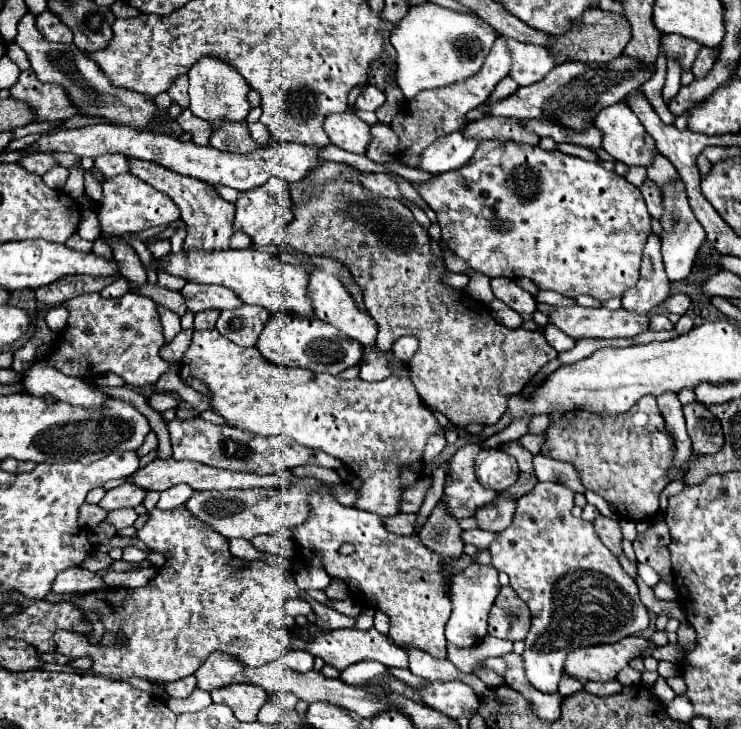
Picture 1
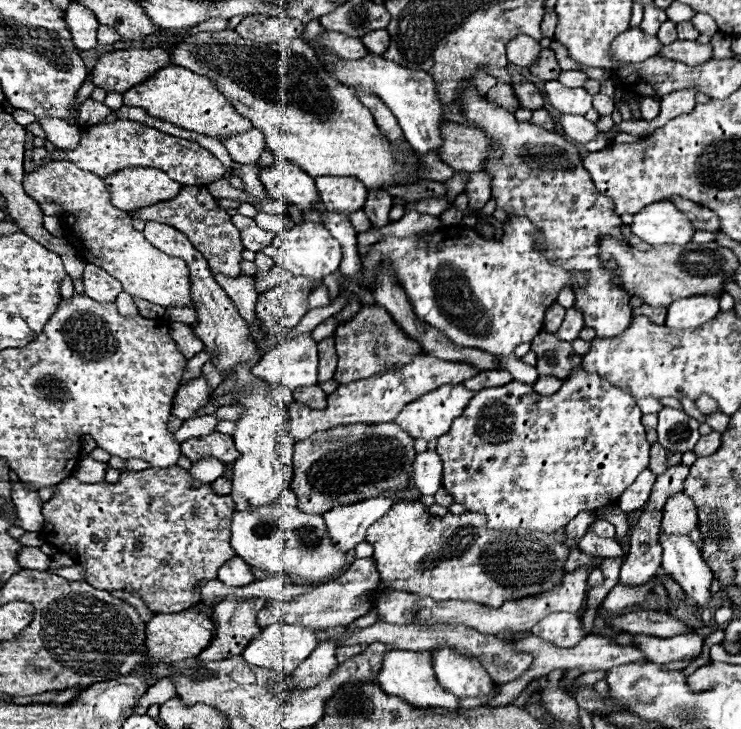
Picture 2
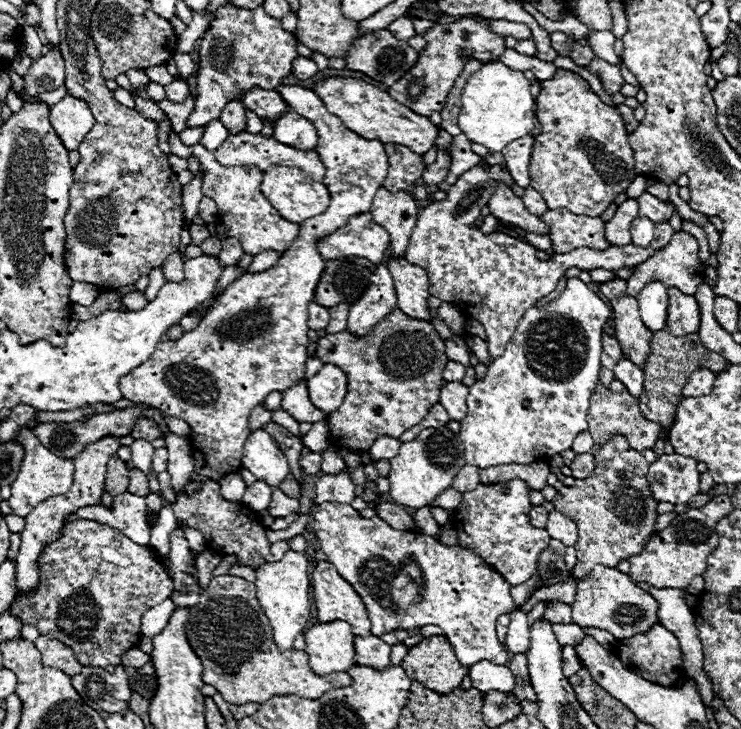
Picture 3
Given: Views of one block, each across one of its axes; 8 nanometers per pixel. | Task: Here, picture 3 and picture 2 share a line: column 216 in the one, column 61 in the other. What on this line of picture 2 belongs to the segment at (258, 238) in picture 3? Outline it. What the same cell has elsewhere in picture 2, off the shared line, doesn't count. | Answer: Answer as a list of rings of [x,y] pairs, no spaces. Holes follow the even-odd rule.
[[[46,162],[26,174],[22,186],[38,204],[56,202],[64,208],[68,242],[88,264],[100,266],[114,276],[122,284],[124,292],[164,308],[192,306],[186,262],[160,252],[144,238],[142,232],[134,230],[132,218],[110,204],[110,194],[102,178],[72,166],[72,162]]]

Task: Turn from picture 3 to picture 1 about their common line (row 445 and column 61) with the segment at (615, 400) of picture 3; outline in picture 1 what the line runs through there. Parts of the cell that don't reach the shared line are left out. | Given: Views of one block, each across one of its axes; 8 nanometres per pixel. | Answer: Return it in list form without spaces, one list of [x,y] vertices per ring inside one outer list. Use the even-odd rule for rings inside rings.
[[[186,504],[168,512],[152,510],[148,522],[138,530],[138,538],[148,548],[156,548],[156,552],[166,558],[164,566],[158,570],[152,582],[142,588],[104,588],[68,600],[82,612],[84,622],[90,622],[88,612],[96,612],[100,622],[104,624],[104,630],[112,632],[114,642],[110,646],[90,644],[90,638],[86,634],[56,630],[52,636],[56,642],[56,652],[72,660],[92,658],[92,670],[110,680],[126,680],[136,676],[164,684],[194,674],[212,650],[240,656],[244,664],[252,666],[282,658],[284,650],[276,650],[274,632],[276,626],[284,626],[284,602],[288,598],[304,600],[306,592],[298,588],[294,574],[280,572],[264,560],[236,560],[228,552],[228,540],[216,530],[208,528],[208,524],[192,516],[190,510],[184,506]]]

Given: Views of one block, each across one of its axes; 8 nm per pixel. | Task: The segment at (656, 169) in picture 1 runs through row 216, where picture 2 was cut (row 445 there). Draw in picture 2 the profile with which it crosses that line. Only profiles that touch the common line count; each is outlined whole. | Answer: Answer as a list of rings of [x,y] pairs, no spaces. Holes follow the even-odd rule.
[[[664,408],[658,414],[658,442],[674,452],[688,452],[694,450],[696,442],[700,440],[700,422],[692,416],[674,410]]]

